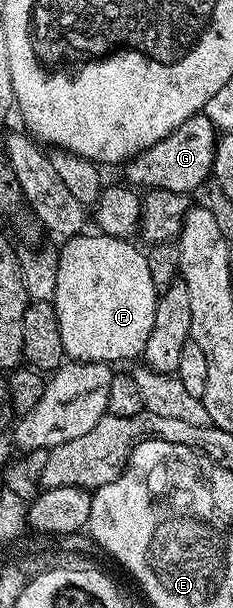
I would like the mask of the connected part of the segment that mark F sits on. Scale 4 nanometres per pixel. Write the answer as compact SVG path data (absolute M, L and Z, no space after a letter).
M81 233L65 240L57 254L57 275L53 305L57 315L63 354L73 362L115 363L120 359L139 358L154 325L159 292L151 280L147 254L129 240Z

